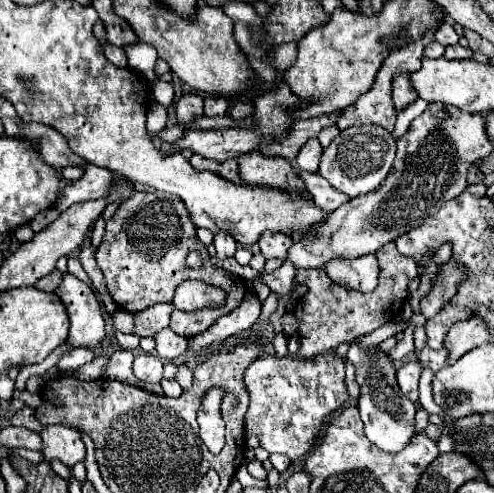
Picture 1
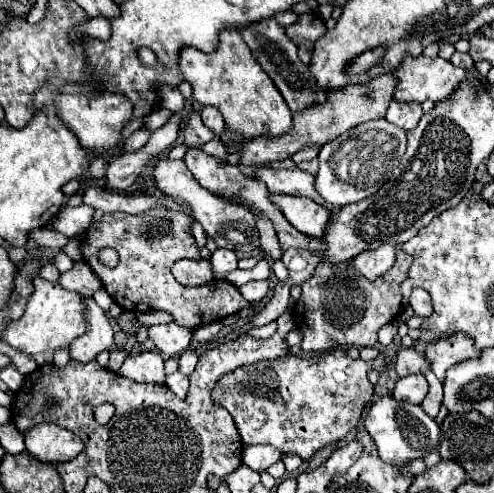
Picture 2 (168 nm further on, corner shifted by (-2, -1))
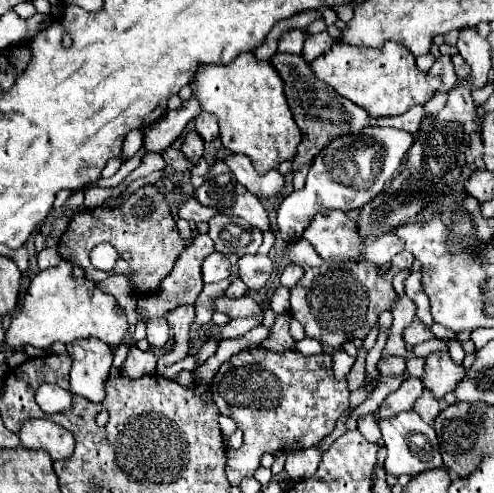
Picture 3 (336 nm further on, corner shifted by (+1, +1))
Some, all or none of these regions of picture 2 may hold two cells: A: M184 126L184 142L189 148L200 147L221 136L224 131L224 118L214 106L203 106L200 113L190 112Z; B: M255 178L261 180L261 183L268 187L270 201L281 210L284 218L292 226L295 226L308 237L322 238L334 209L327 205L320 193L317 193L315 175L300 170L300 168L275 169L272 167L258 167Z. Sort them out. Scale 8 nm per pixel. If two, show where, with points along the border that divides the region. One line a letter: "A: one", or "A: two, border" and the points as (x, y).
A: two, border (199, 113), (201, 119), (218, 136)
B: two, border (269, 193), (279, 192), (303, 195), (327, 206)

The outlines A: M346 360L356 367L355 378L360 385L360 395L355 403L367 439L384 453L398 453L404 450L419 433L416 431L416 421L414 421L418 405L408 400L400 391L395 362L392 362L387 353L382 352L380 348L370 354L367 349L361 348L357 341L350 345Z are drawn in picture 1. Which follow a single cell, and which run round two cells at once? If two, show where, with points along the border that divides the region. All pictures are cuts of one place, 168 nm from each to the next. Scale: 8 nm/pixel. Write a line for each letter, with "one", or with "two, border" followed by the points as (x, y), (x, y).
A: one

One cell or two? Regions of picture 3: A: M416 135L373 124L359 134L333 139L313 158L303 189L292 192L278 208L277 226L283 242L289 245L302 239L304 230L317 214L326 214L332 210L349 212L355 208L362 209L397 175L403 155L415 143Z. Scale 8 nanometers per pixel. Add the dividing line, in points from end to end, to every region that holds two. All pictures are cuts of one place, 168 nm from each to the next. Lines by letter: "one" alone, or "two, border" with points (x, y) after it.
A: one

